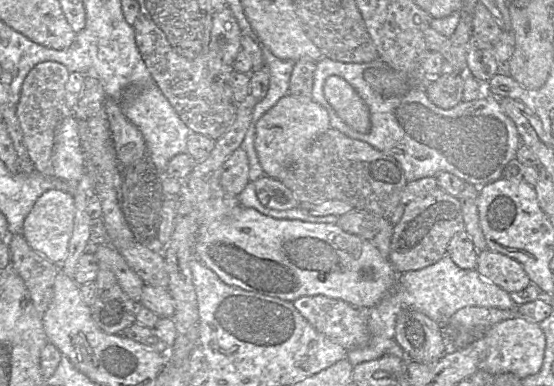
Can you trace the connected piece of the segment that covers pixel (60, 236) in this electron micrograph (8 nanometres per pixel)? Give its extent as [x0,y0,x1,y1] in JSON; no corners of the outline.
[22,190,76,264]

